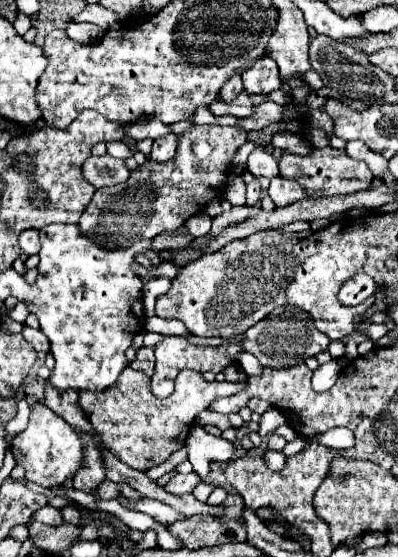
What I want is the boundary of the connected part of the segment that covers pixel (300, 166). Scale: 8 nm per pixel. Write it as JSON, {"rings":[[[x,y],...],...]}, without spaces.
{"rings":[[[312,147],[310,155],[294,155],[290,151],[282,151],[282,157],[278,159],[280,175],[286,179],[294,179],[300,183],[300,187],[314,197],[328,197],[328,195],[350,195],[362,189],[368,189],[374,181],[374,173],[368,169],[364,161],[350,159],[344,149],[332,149],[332,147]]]}

